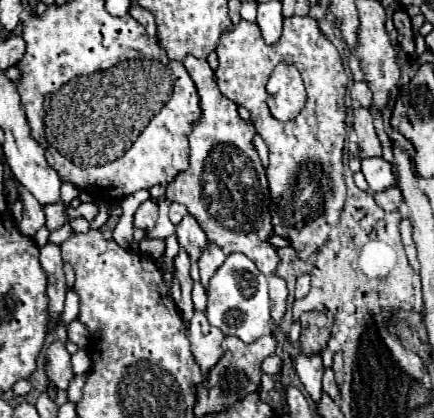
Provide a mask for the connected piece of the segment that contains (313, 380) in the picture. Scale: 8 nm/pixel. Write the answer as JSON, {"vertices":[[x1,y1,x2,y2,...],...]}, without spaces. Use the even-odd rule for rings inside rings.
{"vertices":[[299,354,297,358,297,374,305,386,305,390,311,394,311,398,315,402,321,400,323,388,321,388,321,378,323,378,323,364,321,364,321,356,305,356]]}

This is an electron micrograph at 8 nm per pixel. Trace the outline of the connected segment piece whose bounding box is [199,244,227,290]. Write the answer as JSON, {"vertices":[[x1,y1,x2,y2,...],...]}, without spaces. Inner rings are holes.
{"vertices":[[209,244,207,248,205,248,205,252,201,254,201,258,199,258,199,270,201,270,201,284,203,284,203,288,207,290,209,288,209,280,211,280,211,276,215,274,215,270,225,262,225,254,223,254,223,250,219,248,219,246,215,246,215,244]]}

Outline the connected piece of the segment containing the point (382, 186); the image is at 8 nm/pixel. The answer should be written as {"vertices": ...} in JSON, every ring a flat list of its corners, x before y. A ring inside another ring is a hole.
{"vertices":[[383,158,361,160,361,172,365,174,365,180,373,192,381,192,381,190,387,190,397,184,393,166,389,162,385,162]]}

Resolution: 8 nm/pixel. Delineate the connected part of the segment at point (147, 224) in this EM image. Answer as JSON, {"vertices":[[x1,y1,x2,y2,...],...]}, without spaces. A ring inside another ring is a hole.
{"vertices":[[147,200,143,202,137,212,135,212,135,226,141,228,141,230,153,230,155,228,155,222,157,222,157,204,153,200]]}

